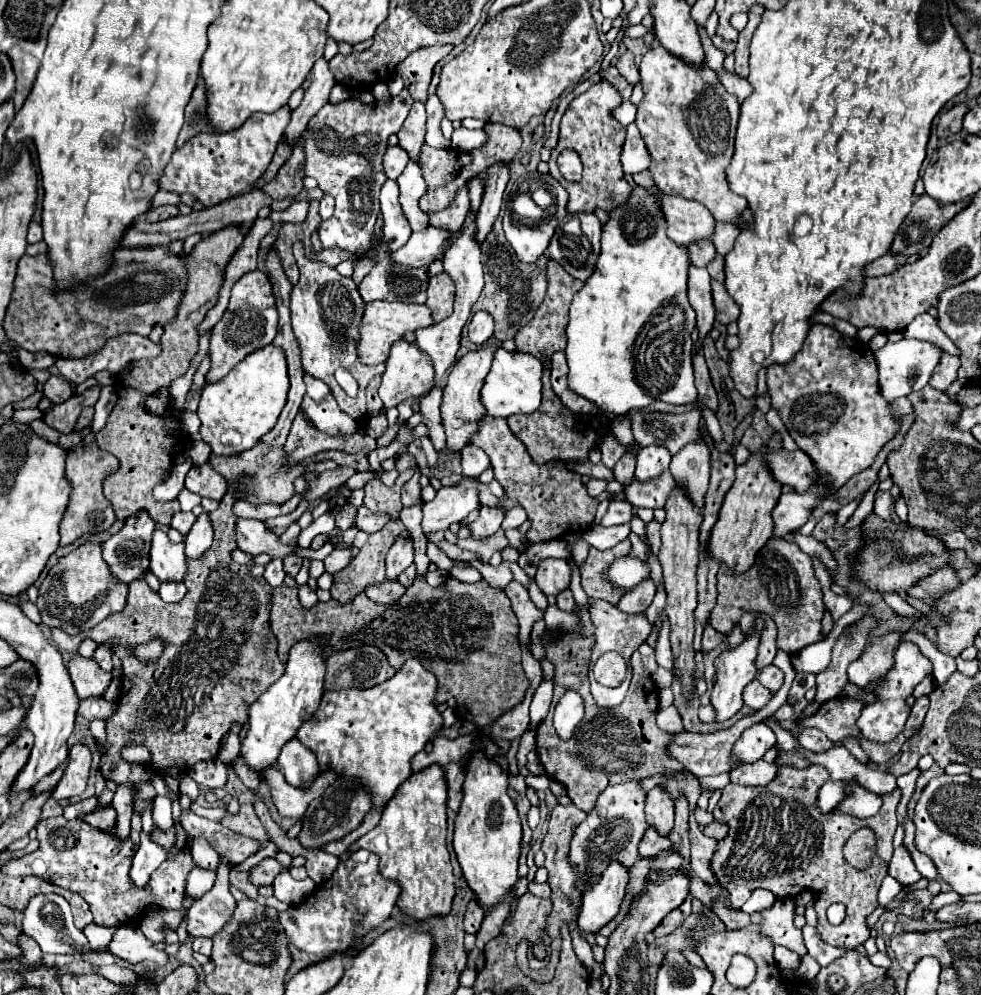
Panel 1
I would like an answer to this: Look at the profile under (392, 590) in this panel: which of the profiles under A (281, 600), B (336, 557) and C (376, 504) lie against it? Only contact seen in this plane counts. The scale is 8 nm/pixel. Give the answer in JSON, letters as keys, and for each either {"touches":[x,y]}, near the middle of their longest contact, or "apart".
{"A":{"touches":[383,603]},"B":"apart","C":"apart"}

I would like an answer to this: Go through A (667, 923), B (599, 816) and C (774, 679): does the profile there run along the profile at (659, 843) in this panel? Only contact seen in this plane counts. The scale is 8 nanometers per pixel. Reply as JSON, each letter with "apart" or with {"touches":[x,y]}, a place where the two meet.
{"A":"apart","B":{"touches":[639,842]},"C":"apart"}

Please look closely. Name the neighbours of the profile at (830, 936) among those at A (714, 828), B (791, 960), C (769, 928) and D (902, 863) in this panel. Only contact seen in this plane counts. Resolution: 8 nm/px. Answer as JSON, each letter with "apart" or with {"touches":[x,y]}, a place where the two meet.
{"A":{"touches":[726,830]},"B":"apart","C":{"touches":[785,897]},"D":{"touches":[888,864]}}

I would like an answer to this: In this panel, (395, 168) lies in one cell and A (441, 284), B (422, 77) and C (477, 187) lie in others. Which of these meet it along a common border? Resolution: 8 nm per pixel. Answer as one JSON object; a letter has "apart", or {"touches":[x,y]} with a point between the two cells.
{"A":"apart","B":"apart","C":"apart"}

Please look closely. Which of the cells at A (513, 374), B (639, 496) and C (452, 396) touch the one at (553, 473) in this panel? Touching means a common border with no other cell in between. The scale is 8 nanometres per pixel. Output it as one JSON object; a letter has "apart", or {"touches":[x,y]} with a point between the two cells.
{"A":{"touches":[497,417]},"B":"apart","C":{"touches":[477,429]}}

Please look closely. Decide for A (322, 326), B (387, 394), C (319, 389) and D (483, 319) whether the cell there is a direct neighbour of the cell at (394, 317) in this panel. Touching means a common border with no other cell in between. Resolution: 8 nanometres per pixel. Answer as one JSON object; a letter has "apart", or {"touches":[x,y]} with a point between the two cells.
{"A":{"touches":[358,343]},"B":{"touches":[390,348]},"C":"apart","D":"apart"}

